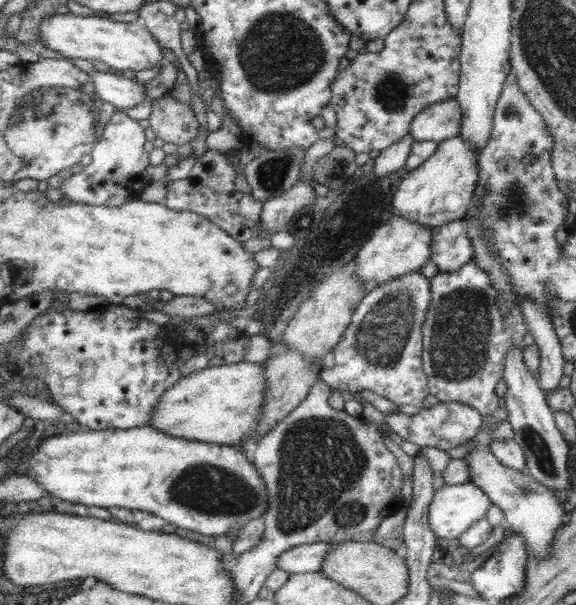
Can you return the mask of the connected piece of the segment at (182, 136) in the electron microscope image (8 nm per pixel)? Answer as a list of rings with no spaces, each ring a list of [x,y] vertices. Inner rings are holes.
[[[169,92],[152,103],[150,128],[164,142],[183,146],[193,142],[201,123],[191,104],[178,101]]]

